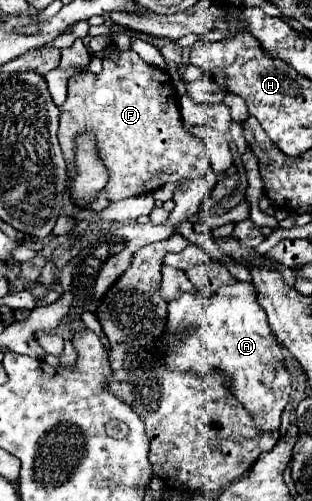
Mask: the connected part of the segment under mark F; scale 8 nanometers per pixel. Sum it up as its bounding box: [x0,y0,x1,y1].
[58,50,208,210]

